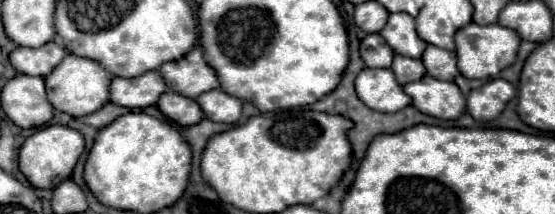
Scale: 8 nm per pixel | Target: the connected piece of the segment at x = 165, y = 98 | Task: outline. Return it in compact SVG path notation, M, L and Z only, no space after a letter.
M165 92L161 96L159 110L179 126L193 126L203 120L199 104L187 96L179 96L177 92Z

